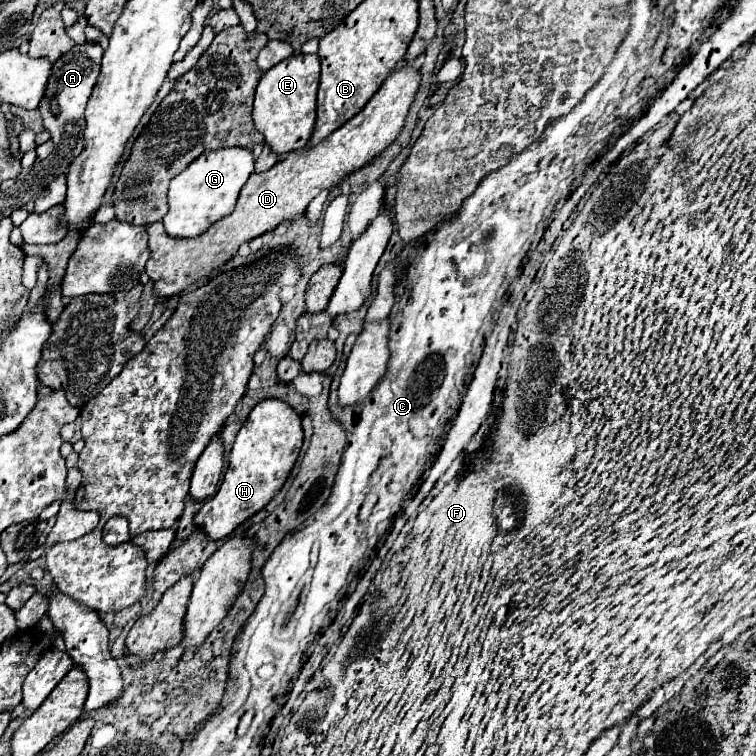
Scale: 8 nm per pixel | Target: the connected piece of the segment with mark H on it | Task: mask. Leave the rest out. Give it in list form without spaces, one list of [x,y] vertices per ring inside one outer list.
[[[264,399],[252,409],[240,433],[236,435],[232,453],[228,457],[228,469],[222,477],[218,493],[204,501],[198,513],[202,529],[210,539],[222,539],[230,535],[278,495],[298,459],[302,441],[302,417],[288,403],[280,399]]]

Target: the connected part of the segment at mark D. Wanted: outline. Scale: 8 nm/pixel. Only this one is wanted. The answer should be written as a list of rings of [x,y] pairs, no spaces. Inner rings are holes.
[[[414,63],[402,65],[392,75],[388,75],[364,111],[328,135],[322,143],[310,149],[288,153],[286,161],[276,163],[266,173],[252,173],[240,191],[236,209],[226,219],[208,229],[208,233],[192,239],[172,239],[166,235],[162,221],[148,225],[146,233],[150,235],[152,257],[146,263],[146,273],[154,281],[154,297],[158,301],[168,301],[176,295],[182,295],[192,285],[204,283],[204,279],[208,279],[216,269],[220,269],[238,253],[242,243],[274,231],[282,223],[292,223],[306,211],[308,203],[320,191],[340,185],[348,175],[380,157],[382,151],[400,135],[408,109],[420,87],[420,77],[420,69],[416,69]]]

